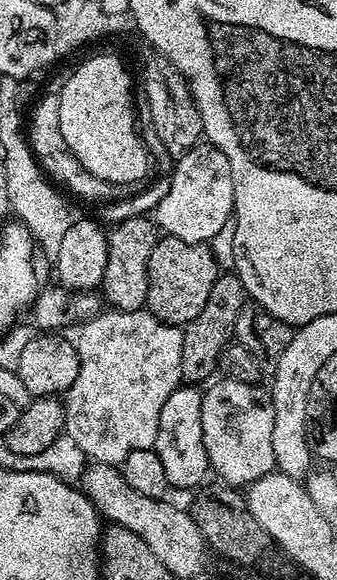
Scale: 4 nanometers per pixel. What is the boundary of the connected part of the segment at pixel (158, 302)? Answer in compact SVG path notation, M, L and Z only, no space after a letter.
M161 235L148 255L147 311L167 324L189 324L206 306L217 275L216 259L207 243L191 244L182 238Z

